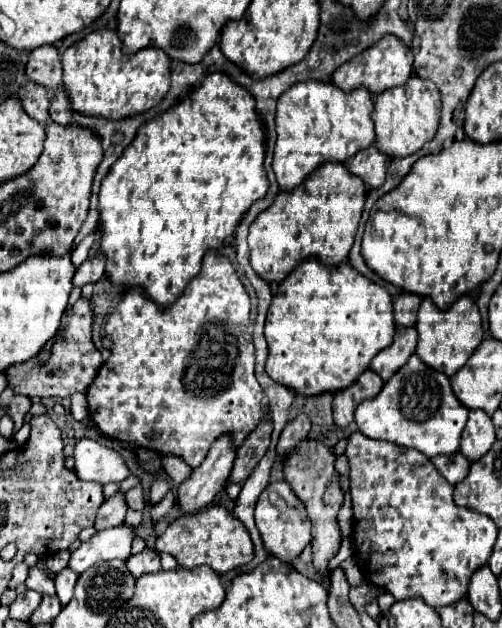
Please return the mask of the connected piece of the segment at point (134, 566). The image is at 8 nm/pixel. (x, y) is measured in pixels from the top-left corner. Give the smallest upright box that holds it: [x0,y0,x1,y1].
[126,549,160,577]

